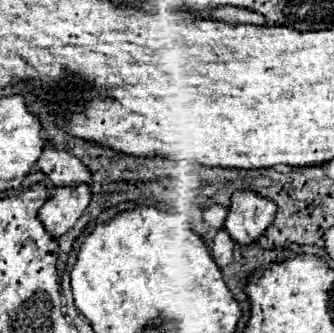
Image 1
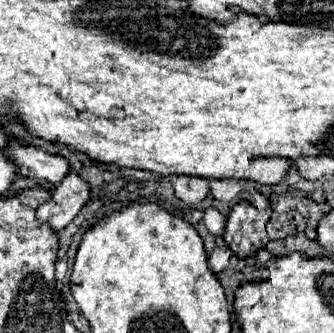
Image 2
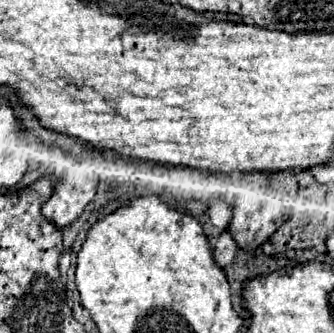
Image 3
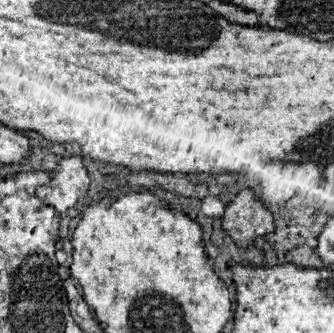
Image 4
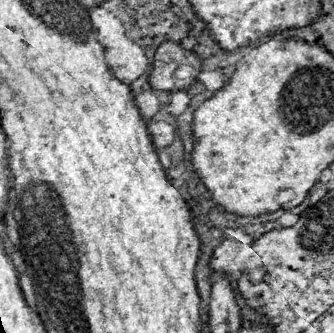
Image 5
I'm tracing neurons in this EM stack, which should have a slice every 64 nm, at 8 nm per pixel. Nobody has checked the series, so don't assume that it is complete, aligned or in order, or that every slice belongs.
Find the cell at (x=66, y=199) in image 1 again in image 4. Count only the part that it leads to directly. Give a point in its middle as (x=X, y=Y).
(x=70, y=185)

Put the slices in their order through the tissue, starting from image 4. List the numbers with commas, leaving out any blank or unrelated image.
4, 5, 2, 3, 1

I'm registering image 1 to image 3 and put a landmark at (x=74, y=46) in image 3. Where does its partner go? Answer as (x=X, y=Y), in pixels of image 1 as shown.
(x=79, y=51)

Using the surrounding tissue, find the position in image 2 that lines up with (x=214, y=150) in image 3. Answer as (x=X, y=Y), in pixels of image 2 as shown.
(x=221, y=160)

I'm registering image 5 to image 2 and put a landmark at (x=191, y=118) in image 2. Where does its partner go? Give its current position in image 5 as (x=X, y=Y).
(x=113, y=179)

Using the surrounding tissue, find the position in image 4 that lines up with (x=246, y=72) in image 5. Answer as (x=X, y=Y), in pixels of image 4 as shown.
(x=212, y=285)

